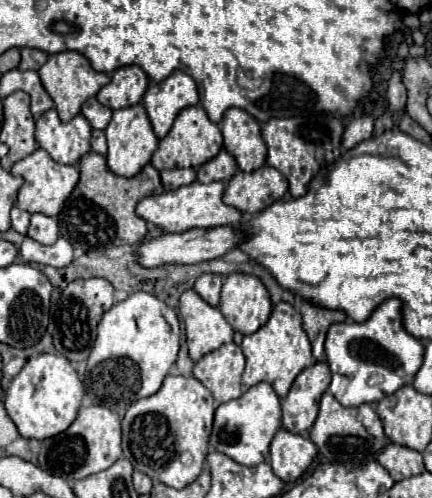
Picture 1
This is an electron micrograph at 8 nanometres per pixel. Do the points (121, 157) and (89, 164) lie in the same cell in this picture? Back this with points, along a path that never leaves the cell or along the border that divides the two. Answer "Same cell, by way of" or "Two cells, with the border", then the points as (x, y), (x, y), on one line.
Two cells, with the border (106, 155), (107, 166), (111, 169), (111, 172), (119, 176), (126, 176), (127, 178), (139, 174), (150, 163)

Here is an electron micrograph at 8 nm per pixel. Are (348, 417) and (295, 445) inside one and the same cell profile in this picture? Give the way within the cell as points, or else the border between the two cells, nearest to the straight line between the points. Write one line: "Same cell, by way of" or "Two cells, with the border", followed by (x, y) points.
Two cells, with the border (309, 436), (310, 439), (315, 443), (315, 446), (317, 446), (318, 453)

